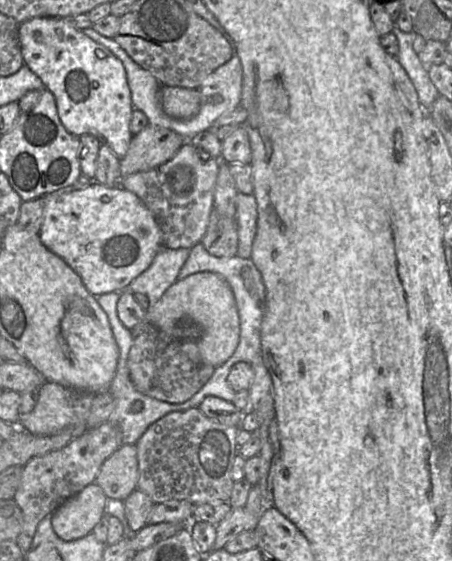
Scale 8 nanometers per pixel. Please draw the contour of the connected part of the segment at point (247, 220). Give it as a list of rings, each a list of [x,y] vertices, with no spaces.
[[[238,192],[235,198],[238,231],[237,256],[250,258],[257,231],[257,202],[253,194]]]

